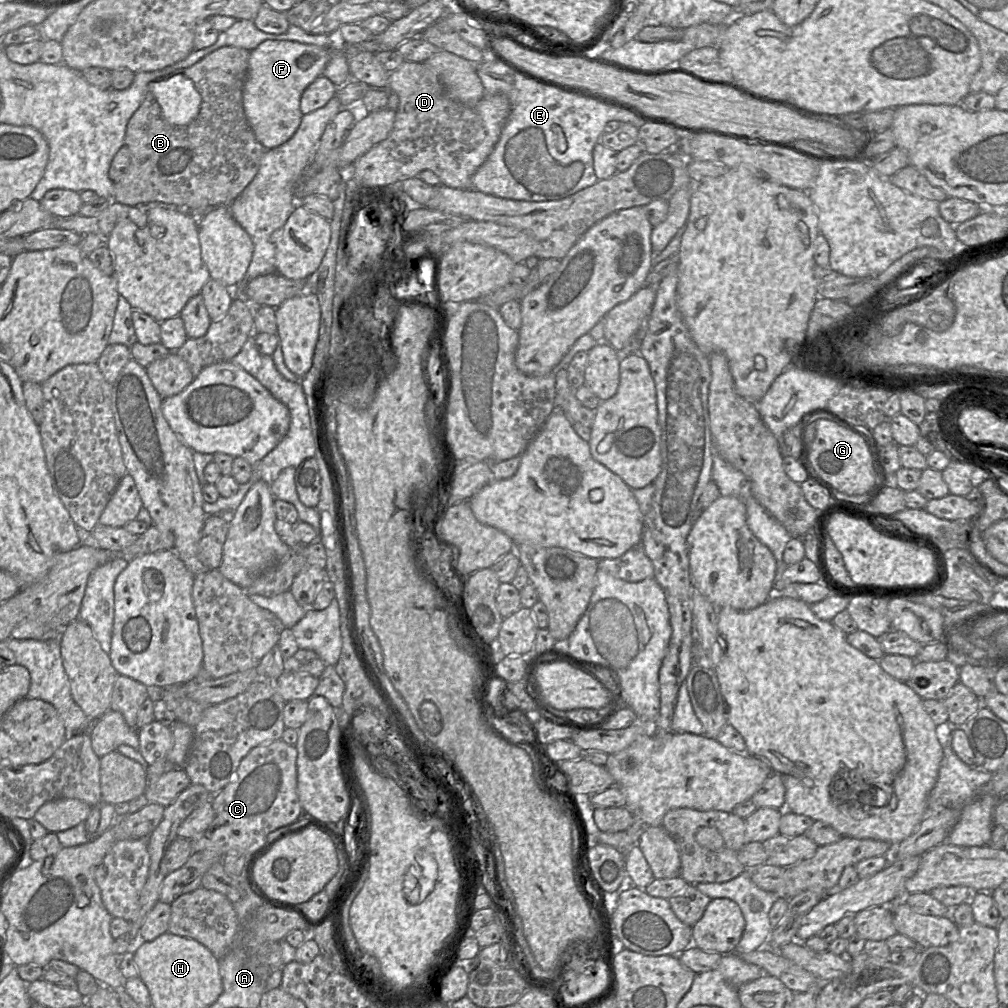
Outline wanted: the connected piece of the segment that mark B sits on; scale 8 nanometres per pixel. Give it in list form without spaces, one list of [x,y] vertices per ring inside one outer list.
[[[224,46],[208,54],[183,73],[170,74],[148,84],[148,92],[138,109],[129,119],[124,138],[124,145],[129,149],[131,158],[127,172],[122,179],[114,183],[113,200],[127,206],[140,206],[160,202],[189,212],[203,212],[220,205],[230,205],[256,176],[262,157],[266,152],[256,139],[248,124],[243,109],[243,86],[247,75],[250,52],[244,48]]]

